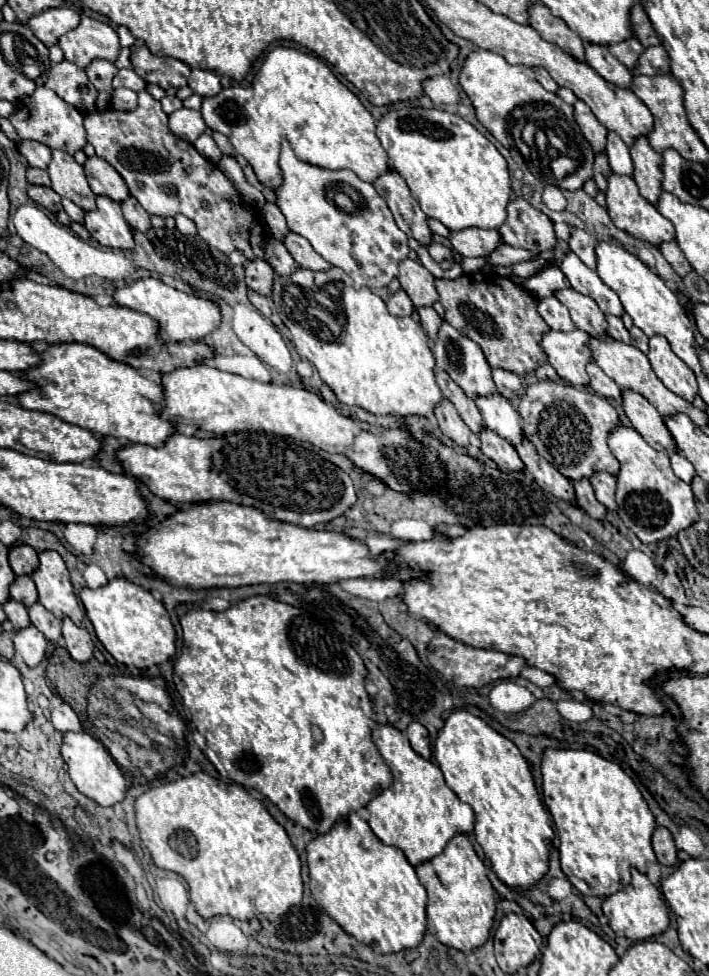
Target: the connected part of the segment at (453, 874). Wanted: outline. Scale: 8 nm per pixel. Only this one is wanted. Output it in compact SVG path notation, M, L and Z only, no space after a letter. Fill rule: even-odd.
M455 835L441 855L417 865L415 871L429 895L429 933L443 945L455 947L463 953L471 953L473 949L481 947L489 939L495 919L495 889L487 879L485 863L477 857L467 835Z

